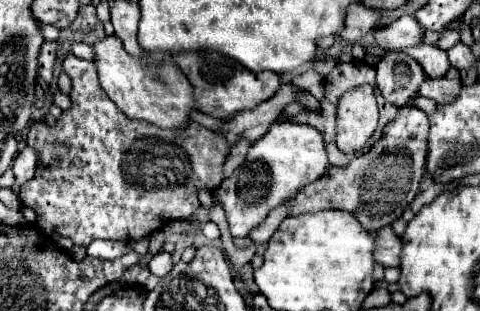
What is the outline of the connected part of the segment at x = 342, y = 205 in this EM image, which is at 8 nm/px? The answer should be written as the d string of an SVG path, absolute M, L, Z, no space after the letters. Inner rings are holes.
M401 107L395 121L391 121L385 129L381 139L371 147L369 153L353 159L347 167L327 167L327 173L317 179L315 183L303 187L287 205L291 207L291 215L299 213L317 213L323 209L345 209L355 213L355 217L361 221L361 225L367 231L377 231L395 219L401 217L401 213L409 207L409 203L419 193L421 179L425 175L425 153L429 151L429 117L419 107Z

